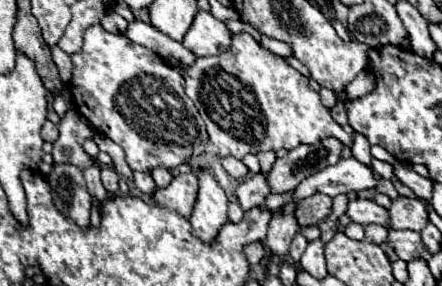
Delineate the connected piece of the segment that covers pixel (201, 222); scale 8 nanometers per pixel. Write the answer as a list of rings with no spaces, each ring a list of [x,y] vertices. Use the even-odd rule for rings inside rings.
[[[199,169],[197,177],[199,177],[199,197],[189,221],[193,235],[209,245],[215,241],[219,229],[229,221],[227,219],[229,199],[211,173]]]

